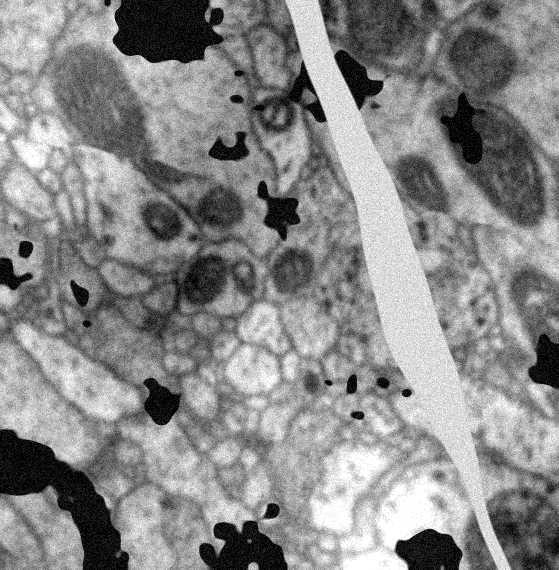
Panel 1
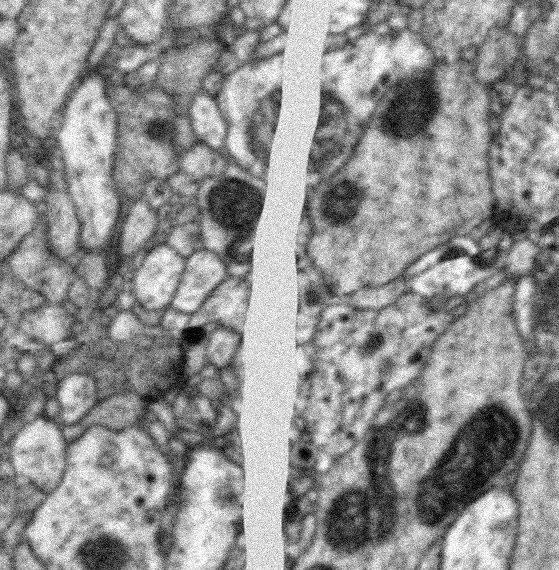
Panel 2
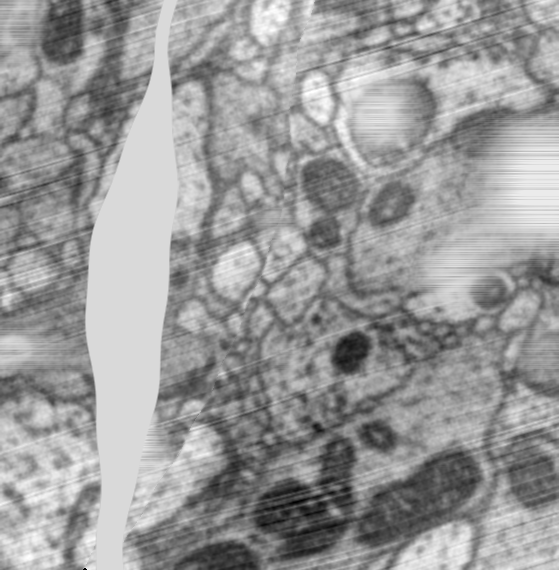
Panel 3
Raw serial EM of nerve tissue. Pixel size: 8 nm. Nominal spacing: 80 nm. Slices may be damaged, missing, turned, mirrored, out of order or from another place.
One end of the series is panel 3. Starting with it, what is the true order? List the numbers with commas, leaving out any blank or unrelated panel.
3, 2, 1

